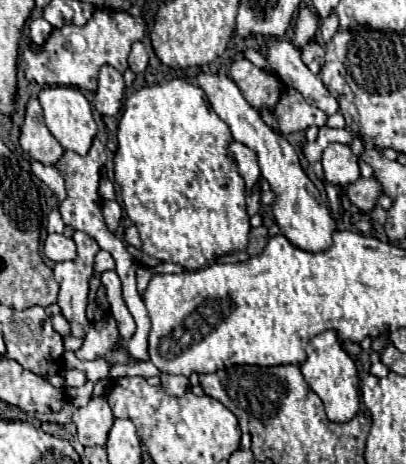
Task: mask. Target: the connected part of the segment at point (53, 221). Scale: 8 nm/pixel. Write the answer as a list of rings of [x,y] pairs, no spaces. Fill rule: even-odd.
[[[53,209],[53,211],[49,213],[47,231],[49,231],[49,233],[63,233],[63,227],[65,227],[65,223],[63,223],[63,219],[61,219],[61,215],[59,215],[59,209]]]

